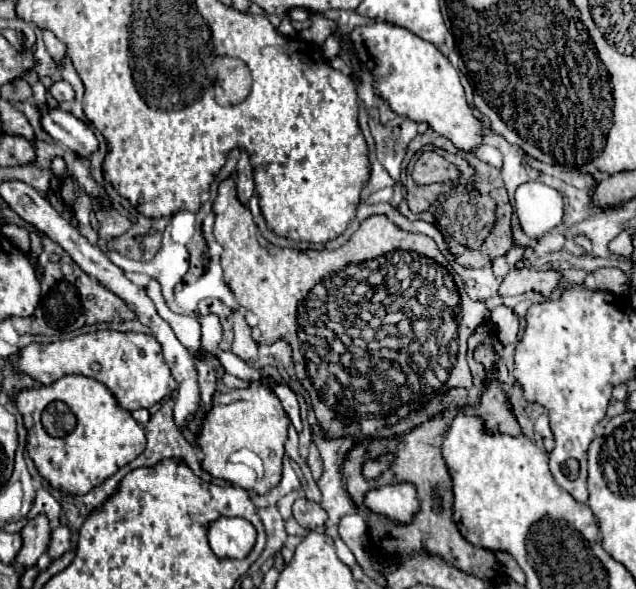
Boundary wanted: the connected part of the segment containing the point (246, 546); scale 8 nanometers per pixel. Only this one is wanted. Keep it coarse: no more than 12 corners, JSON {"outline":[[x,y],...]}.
{"outline":[[219,518],[209,526],[217,558],[245,558],[255,528],[245,518]]}

